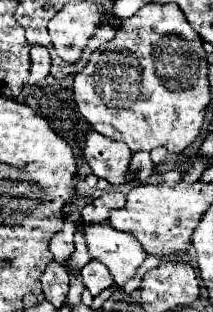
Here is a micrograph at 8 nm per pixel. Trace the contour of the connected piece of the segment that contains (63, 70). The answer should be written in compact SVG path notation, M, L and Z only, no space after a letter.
M85 49L85 57L77 63L77 65L65 65L57 55L51 55L51 59L53 59L53 77L55 79L63 79L63 77L67 77L67 75L75 75L77 71L81 71L83 69L83 65L89 61L89 55L93 53L93 49Z

